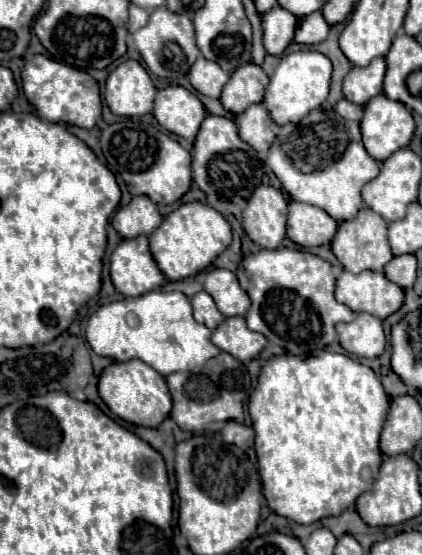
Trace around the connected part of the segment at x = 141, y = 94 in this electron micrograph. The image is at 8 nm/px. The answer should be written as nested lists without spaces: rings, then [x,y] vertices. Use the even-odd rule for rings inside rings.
[[[138,60],[118,64],[106,80],[106,102],[118,116],[144,116],[152,112],[156,86]]]

